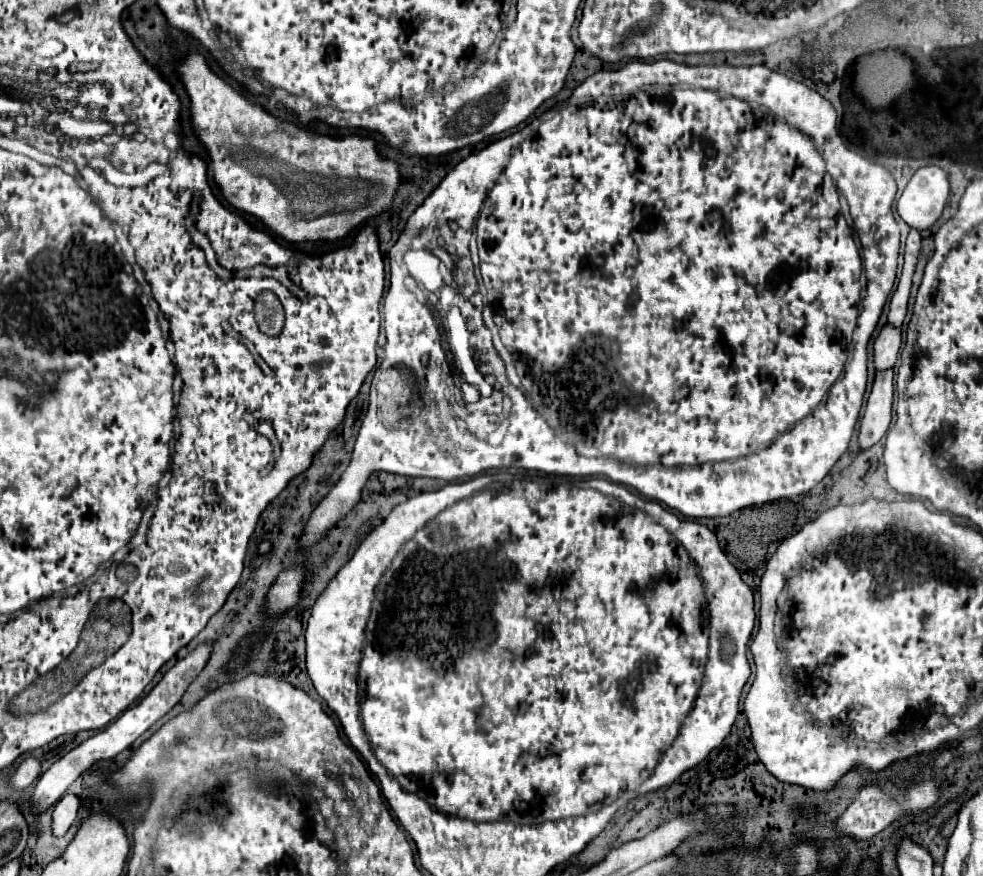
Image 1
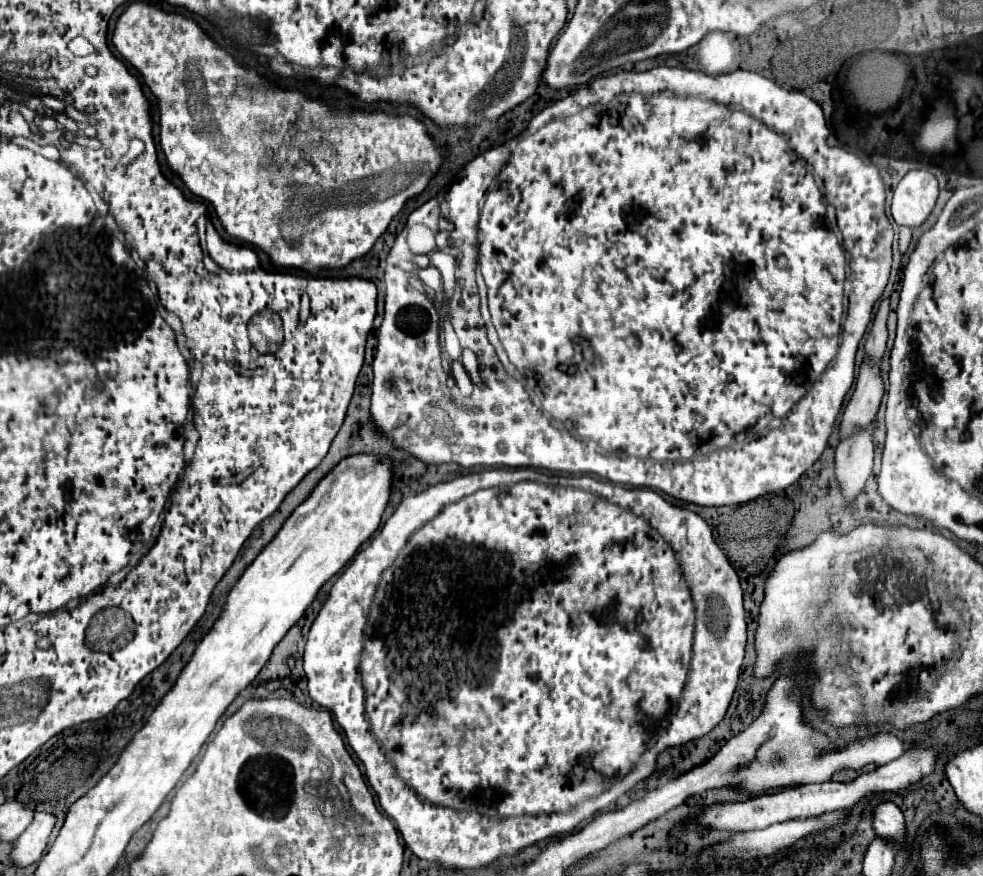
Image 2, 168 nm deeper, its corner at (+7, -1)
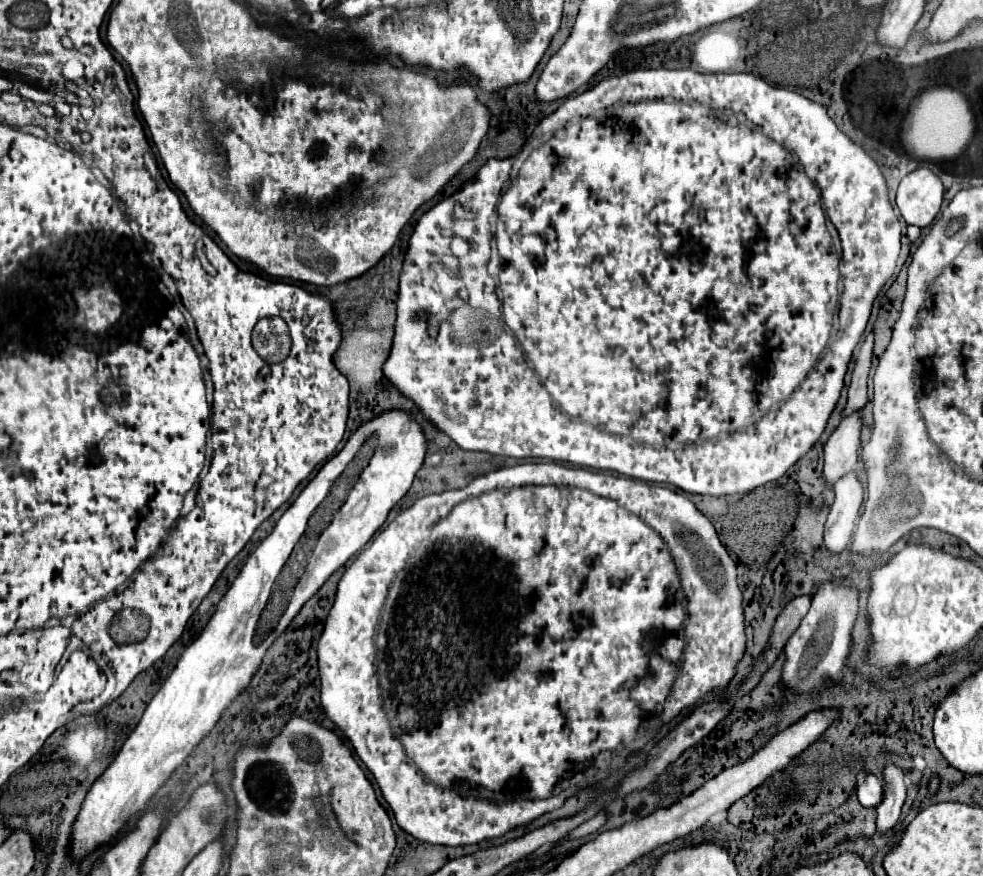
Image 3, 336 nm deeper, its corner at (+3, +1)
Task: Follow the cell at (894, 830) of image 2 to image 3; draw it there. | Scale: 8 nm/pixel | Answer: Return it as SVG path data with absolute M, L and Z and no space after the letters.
M866 775L864 783L858 785L856 789L858 793L858 801L868 807L868 809L874 809L876 805L882 803L882 797L884 797L884 787L882 787L882 781L874 775Z

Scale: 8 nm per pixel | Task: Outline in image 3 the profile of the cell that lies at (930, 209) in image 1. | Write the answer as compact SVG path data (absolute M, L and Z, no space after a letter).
M926 167L908 173L896 193L896 205L908 225L926 227L940 211L944 197L942 181Z

